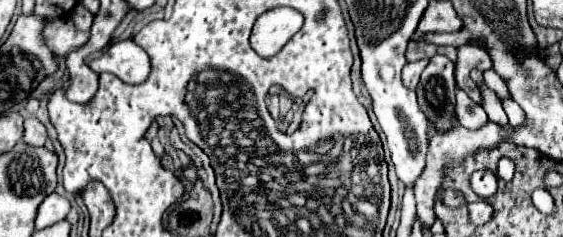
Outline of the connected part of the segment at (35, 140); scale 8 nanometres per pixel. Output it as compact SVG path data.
M25 118L25 136L23 142L29 146L43 146L47 140L47 130L37 118Z

